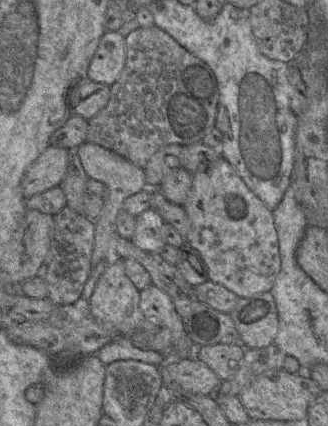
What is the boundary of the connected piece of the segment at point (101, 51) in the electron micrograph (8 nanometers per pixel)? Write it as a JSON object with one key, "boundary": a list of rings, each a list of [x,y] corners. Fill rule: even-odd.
{"boundary":[[[106,31],[88,68],[88,79],[111,87],[126,63],[125,38],[118,31]]]}

